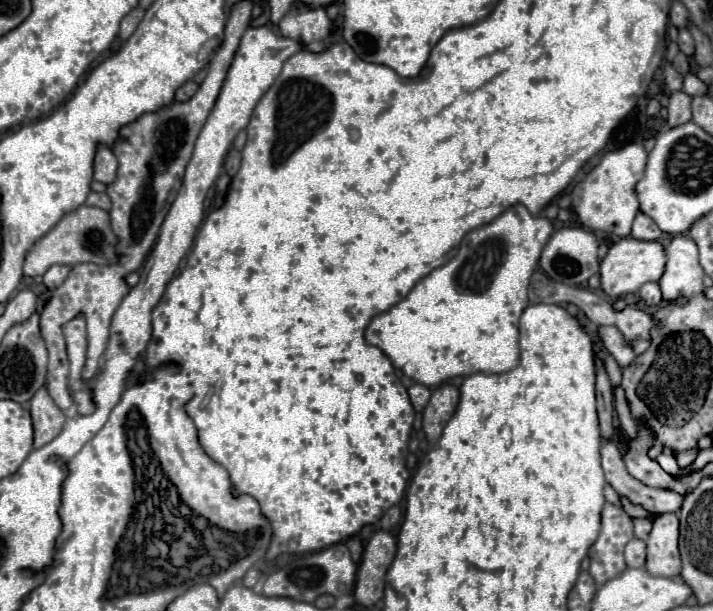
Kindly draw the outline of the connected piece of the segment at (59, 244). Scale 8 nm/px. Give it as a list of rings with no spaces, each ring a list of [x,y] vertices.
[[[82,205],[76,211],[64,215],[52,231],[48,231],[42,239],[38,239],[32,245],[32,249],[26,253],[22,271],[26,277],[38,277],[38,275],[44,275],[52,265],[76,265],[76,263],[106,265],[106,263],[114,263],[118,259],[114,245],[116,245],[116,235],[110,229],[108,213],[98,207]]]

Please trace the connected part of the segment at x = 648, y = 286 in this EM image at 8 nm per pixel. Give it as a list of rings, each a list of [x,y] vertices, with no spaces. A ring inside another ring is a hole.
[[[644,283],[640,287],[640,297],[646,305],[662,305],[662,291],[658,283]]]

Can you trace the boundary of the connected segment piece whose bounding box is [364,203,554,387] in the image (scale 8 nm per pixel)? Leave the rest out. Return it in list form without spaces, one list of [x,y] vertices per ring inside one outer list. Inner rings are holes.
[[[524,205],[508,207],[492,223],[470,231],[458,253],[442,267],[422,277],[412,291],[388,311],[376,315],[366,327],[366,343],[380,347],[396,369],[416,383],[434,387],[452,377],[472,373],[504,373],[518,365],[518,321],[528,307],[528,283],[540,259],[542,247],[550,239],[554,225],[548,217],[532,215]]]

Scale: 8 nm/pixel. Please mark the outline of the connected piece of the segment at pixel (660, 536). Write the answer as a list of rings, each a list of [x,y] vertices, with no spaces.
[[[664,513],[654,519],[648,545],[646,571],[660,577],[678,577],[680,575],[680,551],[678,551],[680,521],[674,513]]]

